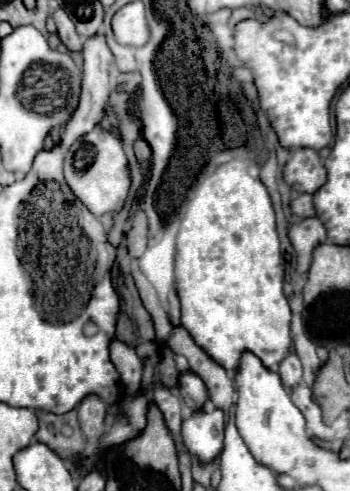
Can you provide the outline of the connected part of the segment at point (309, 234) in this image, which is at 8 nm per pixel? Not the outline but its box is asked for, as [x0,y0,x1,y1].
[288,216,326,272]

